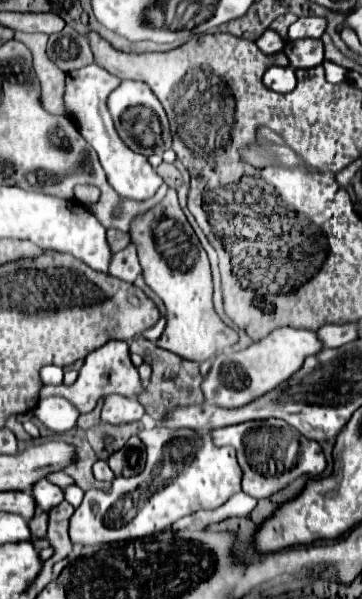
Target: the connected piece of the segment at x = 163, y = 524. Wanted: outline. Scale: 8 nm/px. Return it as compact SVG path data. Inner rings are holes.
M158 426L140 430L138 436L148 452L144 470L130 478L116 478L110 490L88 490L84 494L84 502L70 518L68 534L72 544L86 546L142 538L170 528L176 520L198 510L218 508L232 494L240 492L242 468L236 460L236 450L230 446L216 446L210 432L198 434L188 428L170 430Z

